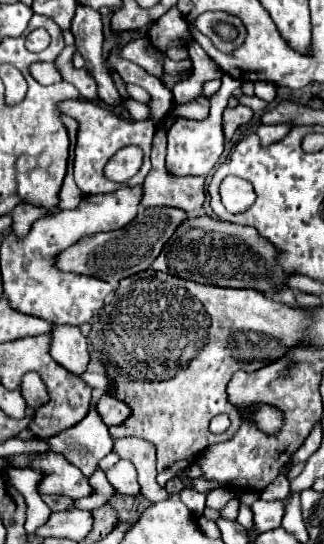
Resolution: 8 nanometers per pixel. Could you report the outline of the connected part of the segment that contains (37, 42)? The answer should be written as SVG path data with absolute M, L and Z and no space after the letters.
M32 30L26 38L26 48L30 52L40 52L42 48L46 48L50 44L50 36L46 30Z

